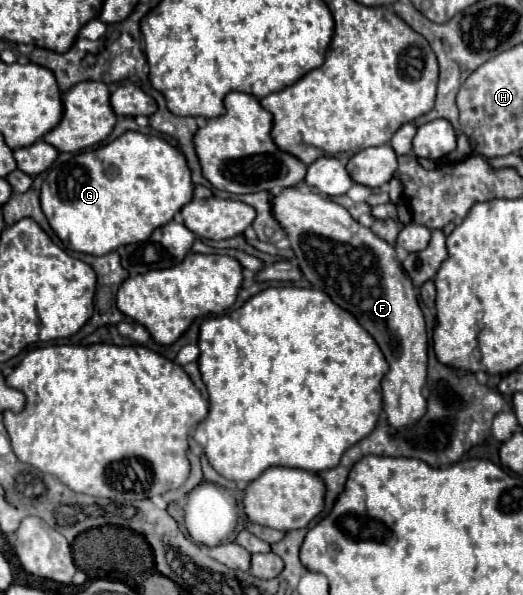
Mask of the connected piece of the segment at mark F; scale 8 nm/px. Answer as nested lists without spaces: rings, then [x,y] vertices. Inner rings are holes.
[[[295,185],[273,195],[271,211],[287,233],[303,277],[349,311],[383,351],[389,363],[389,371],[381,381],[389,423],[403,427],[417,421],[427,407],[423,397],[427,381],[427,329],[415,285],[405,275],[395,247],[379,239],[369,227],[359,225],[339,203],[319,193],[303,193]]]

